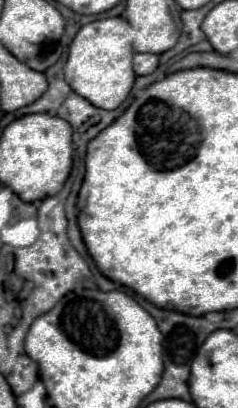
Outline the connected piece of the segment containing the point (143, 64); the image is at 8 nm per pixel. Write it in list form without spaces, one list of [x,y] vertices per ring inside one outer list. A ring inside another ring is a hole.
[[[136,52],[134,54],[134,72],[138,76],[144,76],[144,74],[152,74],[158,66],[158,56],[154,54],[140,54]]]

